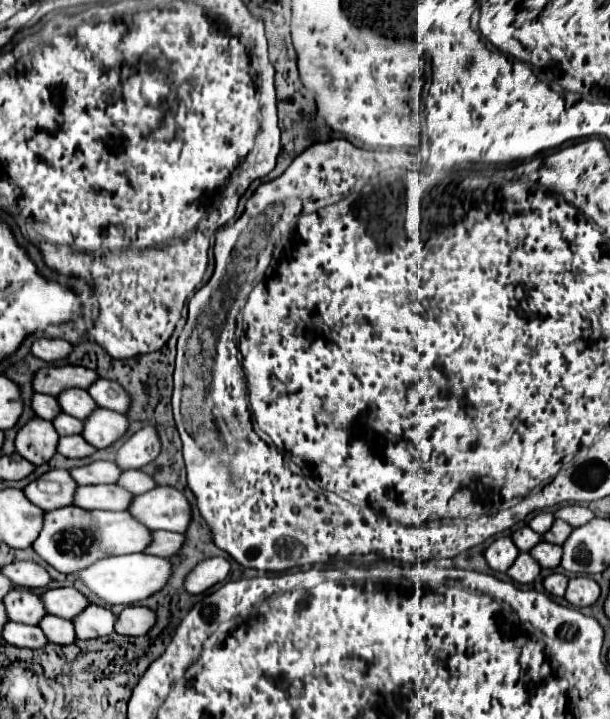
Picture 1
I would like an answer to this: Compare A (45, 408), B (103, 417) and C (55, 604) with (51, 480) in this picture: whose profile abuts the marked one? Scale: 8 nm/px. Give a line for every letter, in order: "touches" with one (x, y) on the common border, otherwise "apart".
A: apart
B: apart
C: apart

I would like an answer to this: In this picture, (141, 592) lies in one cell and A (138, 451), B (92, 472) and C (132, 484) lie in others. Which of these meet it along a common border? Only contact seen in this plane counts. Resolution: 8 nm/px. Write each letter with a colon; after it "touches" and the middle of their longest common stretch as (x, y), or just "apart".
A: apart
B: apart
C: apart

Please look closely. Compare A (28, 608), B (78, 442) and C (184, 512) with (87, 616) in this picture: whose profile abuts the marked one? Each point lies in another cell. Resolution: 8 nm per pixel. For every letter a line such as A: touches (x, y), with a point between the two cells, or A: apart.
A: apart
B: apart
C: apart

